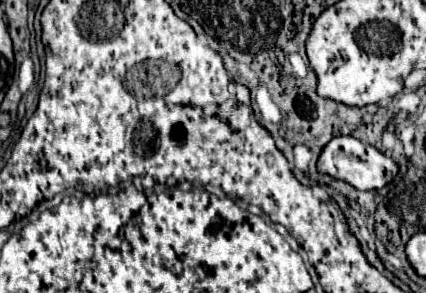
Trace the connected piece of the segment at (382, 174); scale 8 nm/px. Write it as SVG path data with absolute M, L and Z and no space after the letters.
M335 137L321 149L321 155L317 159L317 171L327 173L333 179L341 179L359 191L369 191L369 189L381 189L387 183L391 183L399 167L393 159L389 159L369 143L363 143L355 137Z

